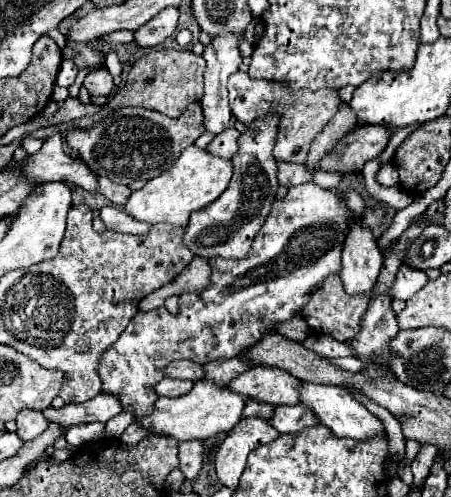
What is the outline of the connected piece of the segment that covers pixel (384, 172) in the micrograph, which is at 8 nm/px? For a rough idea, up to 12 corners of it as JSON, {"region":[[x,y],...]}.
{"region":[[393,164],[381,166],[377,182],[381,186],[397,186],[399,172]]}

